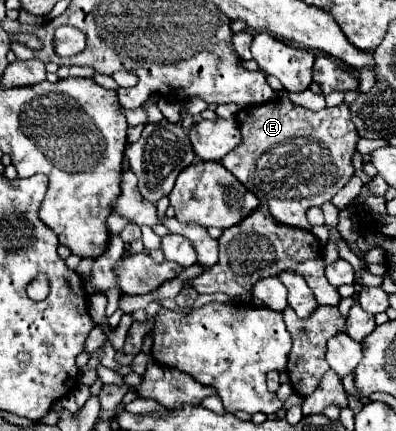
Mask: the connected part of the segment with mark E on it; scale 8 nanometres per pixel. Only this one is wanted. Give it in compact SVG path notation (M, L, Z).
M288 97L270 99L270 103L262 103L260 107L244 107L236 115L238 127L242 131L242 143L220 159L220 163L252 191L258 199L264 199L270 207L270 213L286 225L302 227L310 231L312 225L306 219L306 211L312 205L322 205L330 201L354 175L352 157L356 153L358 131L350 119L350 109L340 103L336 107L324 107L322 111L308 111L300 105L294 105Z

